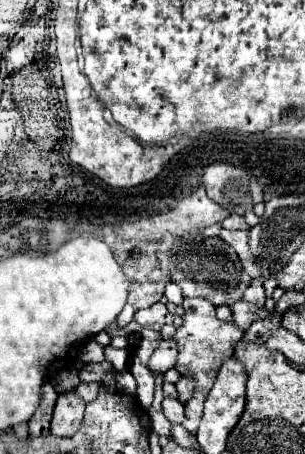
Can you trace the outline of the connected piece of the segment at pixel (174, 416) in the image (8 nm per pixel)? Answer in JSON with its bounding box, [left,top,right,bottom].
[163,398,185,424]

